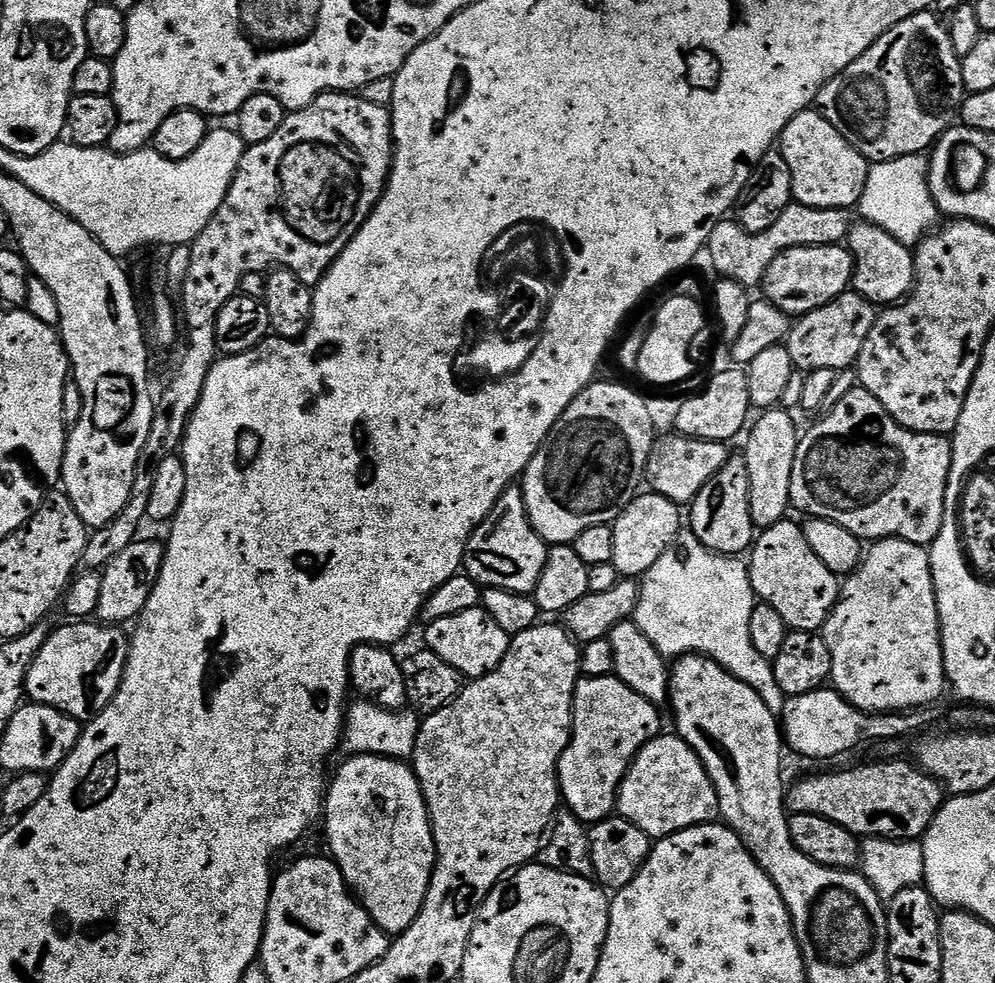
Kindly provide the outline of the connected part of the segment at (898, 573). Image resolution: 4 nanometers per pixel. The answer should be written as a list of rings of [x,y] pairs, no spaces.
[[[893,536],[869,543],[859,566],[843,577],[840,596],[824,624],[822,635],[830,649],[831,687],[846,703],[864,713],[907,713],[935,705],[944,688],[946,692],[946,677],[929,549]]]

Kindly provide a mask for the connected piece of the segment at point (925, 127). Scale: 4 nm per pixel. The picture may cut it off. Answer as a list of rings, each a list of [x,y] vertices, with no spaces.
[[[935,11],[916,12],[882,34],[853,64],[846,66],[816,96],[820,116],[846,137],[869,162],[881,164],[903,156],[927,153],[957,123],[966,89],[962,82],[962,57],[950,42],[947,27]]]

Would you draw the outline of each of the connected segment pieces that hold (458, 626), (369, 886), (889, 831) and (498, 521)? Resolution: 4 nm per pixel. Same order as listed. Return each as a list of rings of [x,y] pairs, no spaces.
[[[483,607],[474,610],[462,610],[462,614],[454,614],[450,618],[438,618],[431,621],[425,628],[428,628],[424,632],[424,640],[428,643],[425,644],[427,651],[438,654],[438,658],[442,658],[442,662],[450,662],[450,666],[454,666],[454,670],[458,670],[469,681],[490,674],[499,666],[506,654],[510,639],[506,630],[502,630],[502,626],[498,626],[498,622],[494,622],[494,618],[490,618],[490,614],[486,614]]]
[[[352,754],[347,759],[348,761],[337,770],[336,777],[333,780],[331,777],[330,783],[326,788],[326,799],[322,805],[322,820],[325,820],[324,828],[328,831],[329,850],[327,849],[327,851],[330,853],[331,859],[335,860],[338,867],[342,870],[344,881],[351,888],[353,896],[368,911],[370,918],[374,918],[374,922],[380,929],[387,932],[389,937],[395,938],[412,925],[414,918],[418,918],[428,893],[428,887],[432,881],[432,871],[436,865],[436,847],[432,837],[432,823],[428,817],[428,807],[424,801],[424,795],[420,789],[416,773],[412,771],[405,761],[393,760],[390,756],[366,756],[363,754]]]
[[[888,760],[885,764],[860,764],[845,772],[824,772],[821,776],[808,776],[786,792],[786,808],[792,814],[814,814],[830,822],[838,822],[850,834],[858,838],[879,838],[881,840],[919,841],[927,832],[946,799],[945,789],[933,776],[920,771],[919,767],[904,760]]]
[[[510,486],[494,502],[494,510],[486,514],[486,518],[474,530],[474,534],[468,539],[468,549],[464,551],[463,571],[471,580],[484,588],[501,588],[511,592],[535,593],[538,586],[538,578],[542,578],[542,566],[546,566],[549,545],[534,530],[534,526],[528,517],[528,511],[524,505],[524,494],[519,487]]]

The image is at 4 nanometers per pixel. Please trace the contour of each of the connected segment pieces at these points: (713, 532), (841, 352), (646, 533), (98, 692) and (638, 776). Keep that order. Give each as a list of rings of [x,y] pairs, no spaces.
[[[729,455],[722,470],[718,470],[718,474],[714,474],[714,478],[710,478],[710,482],[706,482],[706,486],[702,486],[702,490],[692,499],[690,511],[692,511],[690,531],[696,535],[698,542],[702,542],[702,546],[706,546],[710,551],[720,556],[739,557],[751,549],[754,543],[754,525],[750,518],[750,474],[746,470],[743,455]]]
[[[849,290],[834,298],[834,302],[799,317],[789,327],[786,341],[793,369],[804,374],[814,370],[834,370],[839,373],[843,368],[851,369],[860,358],[862,346],[866,346],[866,338],[877,315],[877,309],[869,300]]]
[[[651,490],[638,494],[622,510],[622,514],[612,524],[614,534],[614,554],[612,565],[620,571],[621,577],[640,578],[645,572],[662,558],[662,554],[676,541],[676,536],[682,531],[680,524],[681,505],[670,502],[670,498],[662,498]]]
[[[67,622],[60,629],[49,631],[48,640],[38,650],[24,683],[27,699],[33,704],[45,704],[54,710],[62,710],[70,718],[81,722],[92,720],[114,698],[124,667],[128,661],[129,633],[123,627],[99,622]]]
[[[679,734],[655,736],[632,759],[628,772],[620,784],[618,812],[634,822],[650,838],[669,836],[699,824],[710,824],[717,819],[720,799],[709,778],[704,763]]]

